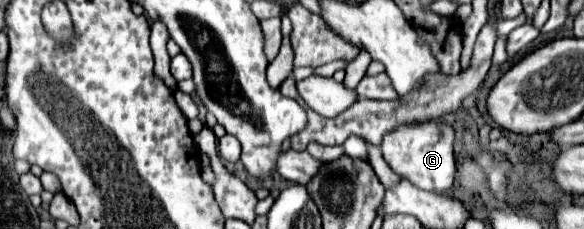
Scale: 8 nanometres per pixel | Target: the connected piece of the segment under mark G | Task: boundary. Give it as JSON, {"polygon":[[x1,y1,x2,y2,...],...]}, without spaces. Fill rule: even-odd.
{"polygon":[[428,121,422,125,406,125,388,133,382,141,382,155,390,169,400,177,406,177,414,187,446,195,454,183,454,129,450,123]]}

